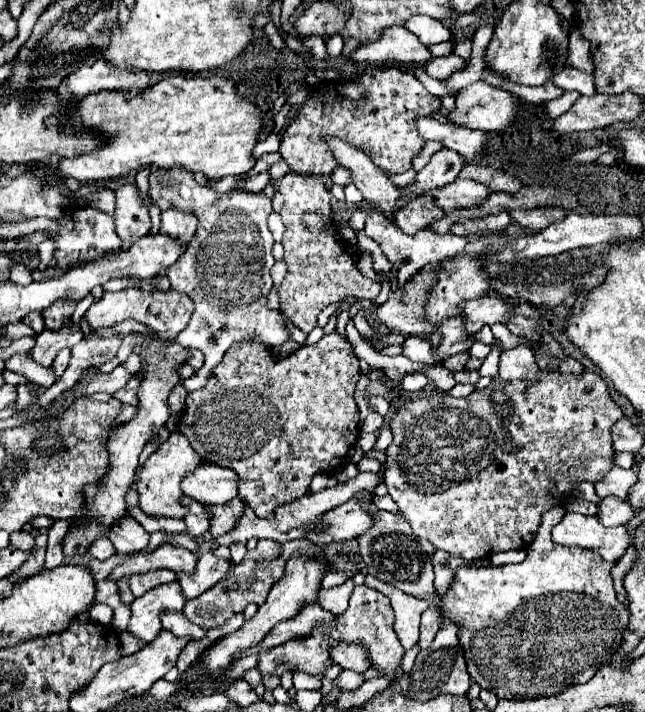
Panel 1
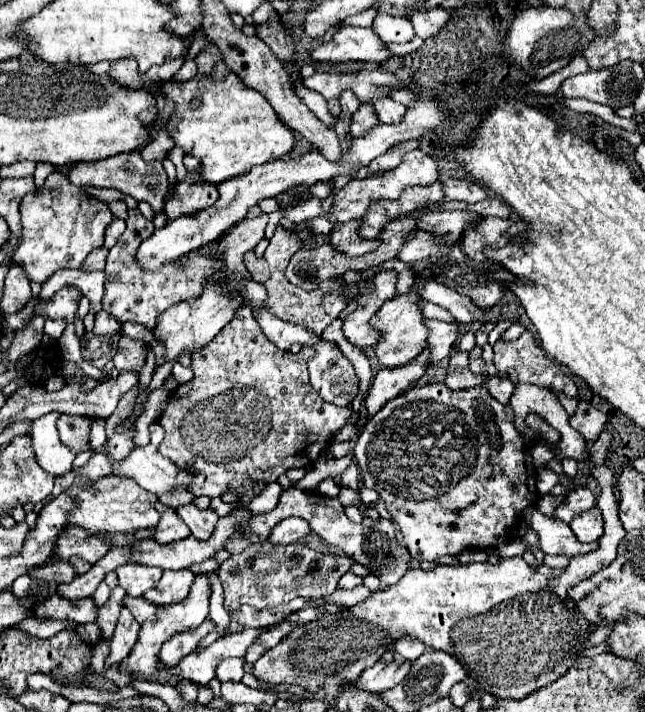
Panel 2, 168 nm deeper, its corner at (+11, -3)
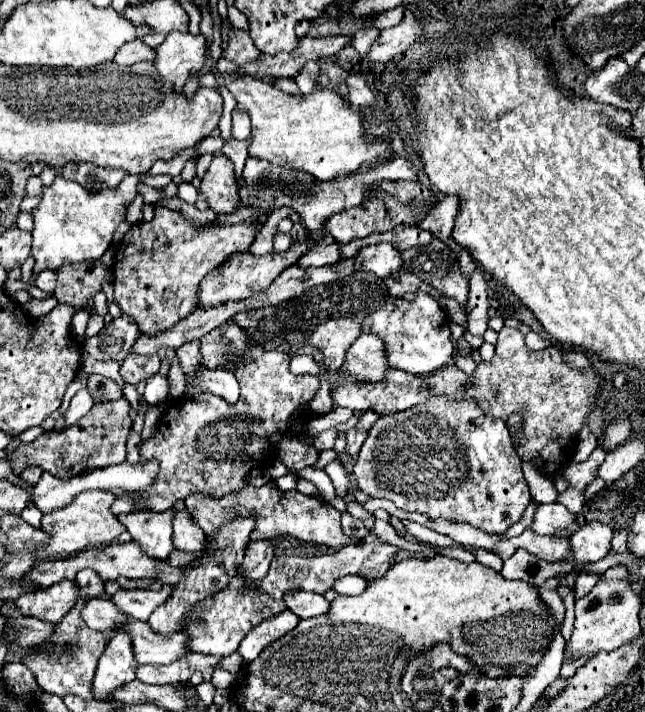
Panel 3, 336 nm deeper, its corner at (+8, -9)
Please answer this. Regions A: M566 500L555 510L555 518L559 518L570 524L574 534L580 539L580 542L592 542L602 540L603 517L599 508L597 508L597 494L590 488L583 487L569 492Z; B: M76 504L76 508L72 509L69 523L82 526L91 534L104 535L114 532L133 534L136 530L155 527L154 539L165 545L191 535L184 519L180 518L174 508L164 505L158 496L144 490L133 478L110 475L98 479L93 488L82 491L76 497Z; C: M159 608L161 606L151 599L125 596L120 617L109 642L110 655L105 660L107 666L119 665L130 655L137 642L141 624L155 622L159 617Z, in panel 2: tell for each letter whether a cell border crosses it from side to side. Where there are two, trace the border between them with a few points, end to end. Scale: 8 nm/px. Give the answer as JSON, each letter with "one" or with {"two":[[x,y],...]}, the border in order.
{"A":{"two":[[596,508],[578,513],[569,523]]},"B":{"two":[[158,500],[154,507],[159,514],[155,527]]},"C":{"two":[[123,606],[127,608],[140,625]]}}

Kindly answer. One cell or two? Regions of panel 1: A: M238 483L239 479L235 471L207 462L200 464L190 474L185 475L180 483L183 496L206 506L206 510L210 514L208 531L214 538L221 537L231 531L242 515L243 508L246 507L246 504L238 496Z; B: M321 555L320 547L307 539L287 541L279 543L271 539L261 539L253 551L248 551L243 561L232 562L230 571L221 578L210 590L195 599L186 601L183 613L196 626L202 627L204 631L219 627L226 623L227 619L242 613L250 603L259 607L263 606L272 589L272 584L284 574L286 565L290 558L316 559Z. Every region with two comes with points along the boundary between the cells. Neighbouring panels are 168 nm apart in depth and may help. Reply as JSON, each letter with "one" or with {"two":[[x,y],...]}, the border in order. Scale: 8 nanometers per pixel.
{"A":{"two":[[238,496],[222,504],[207,503],[205,505]]},"B":"one"}

